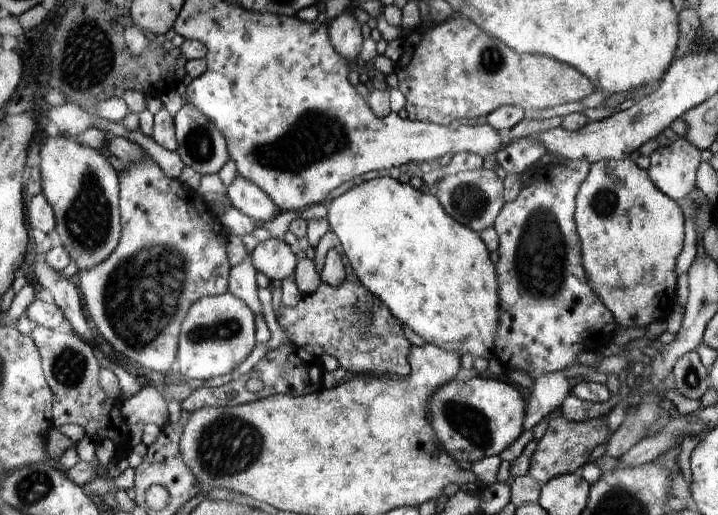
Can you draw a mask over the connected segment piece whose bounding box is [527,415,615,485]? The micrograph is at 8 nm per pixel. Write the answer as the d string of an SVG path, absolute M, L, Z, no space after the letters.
M554 415L536 450L530 456L530 468L527 474L537 483L544 485L555 476L579 472L585 463L594 458L608 442L612 430L615 429L615 426L610 429L607 419L607 416L604 416L582 422L570 422L563 416Z

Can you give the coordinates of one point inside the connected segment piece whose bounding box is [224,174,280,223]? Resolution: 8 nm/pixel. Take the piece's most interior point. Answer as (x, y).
(244, 195)

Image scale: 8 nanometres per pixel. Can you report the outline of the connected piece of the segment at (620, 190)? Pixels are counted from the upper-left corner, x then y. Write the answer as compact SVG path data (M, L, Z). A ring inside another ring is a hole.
M630 157L622 160L601 160L591 163L590 172L584 179L576 195L575 223L580 244L582 244L581 259L590 288L598 295L598 298L604 303L604 306L613 314L616 324L622 328L628 328L629 326L647 327L648 324L652 324L652 322L667 320L669 314L673 311L674 304L676 304L676 259L680 252L682 252L685 233L684 215L678 202L666 196L659 188L656 188L652 179L648 176L648 171L640 169Z

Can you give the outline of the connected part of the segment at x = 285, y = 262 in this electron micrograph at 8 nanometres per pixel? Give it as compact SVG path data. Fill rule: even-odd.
M283 238L261 241L250 253L252 264L258 273L273 280L283 280L293 275L297 265L296 255Z

